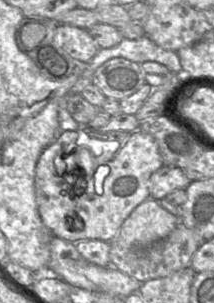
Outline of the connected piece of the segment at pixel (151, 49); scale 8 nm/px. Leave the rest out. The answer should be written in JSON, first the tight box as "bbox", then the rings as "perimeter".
{"bbox":[70,36,182,94],"perimeter":[[[147,36],[130,40],[124,38],[118,45],[99,49],[97,54],[87,64],[82,64],[82,73],[70,93],[81,94],[82,90],[92,83],[95,71],[112,58],[126,58],[138,64],[157,62],[165,65],[174,74],[182,71],[181,62],[176,51],[166,50]]]}

